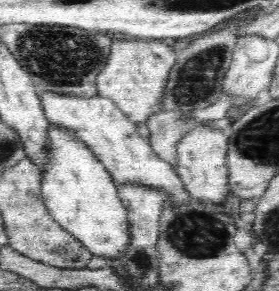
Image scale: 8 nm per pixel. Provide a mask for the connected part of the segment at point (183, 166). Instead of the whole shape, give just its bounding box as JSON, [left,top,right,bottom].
[177,124,229,206]

